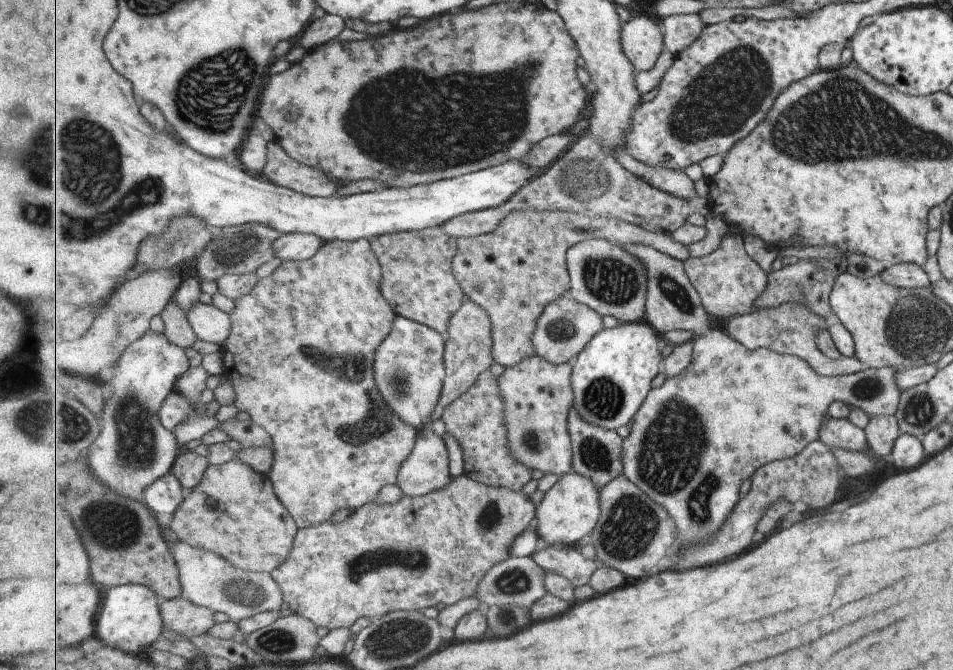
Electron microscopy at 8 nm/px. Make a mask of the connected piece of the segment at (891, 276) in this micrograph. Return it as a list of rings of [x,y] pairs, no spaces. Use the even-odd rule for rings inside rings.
[[[897,263],[883,269],[879,276],[892,287],[925,289],[931,285],[925,268],[913,263]]]

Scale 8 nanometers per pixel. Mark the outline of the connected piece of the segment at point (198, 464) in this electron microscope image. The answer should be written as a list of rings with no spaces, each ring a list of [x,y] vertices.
[[[183,450],[172,466],[172,473],[179,478],[183,488],[189,492],[201,484],[210,466],[208,457],[200,456],[193,451]]]

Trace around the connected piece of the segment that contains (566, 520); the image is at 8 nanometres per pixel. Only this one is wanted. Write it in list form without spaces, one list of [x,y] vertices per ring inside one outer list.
[[[571,470],[545,492],[543,500],[538,504],[535,528],[548,542],[548,546],[570,547],[592,534],[601,518],[602,490],[591,478]]]

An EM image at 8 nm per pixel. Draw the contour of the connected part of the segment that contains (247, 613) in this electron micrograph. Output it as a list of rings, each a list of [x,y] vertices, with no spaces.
[[[176,540],[175,545],[171,545],[171,550],[180,570],[182,596],[196,605],[224,612],[238,623],[265,611],[279,611],[283,606],[284,592],[271,573],[244,571],[213,551],[203,550],[179,540]]]

